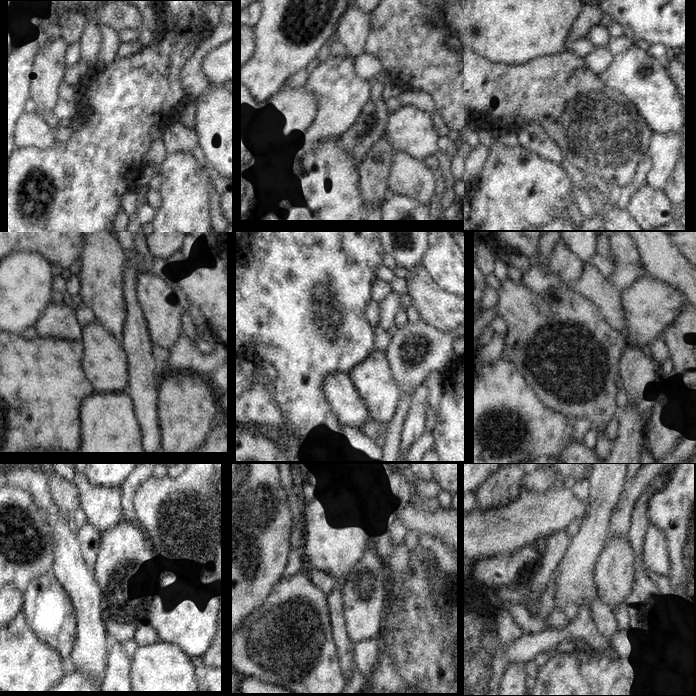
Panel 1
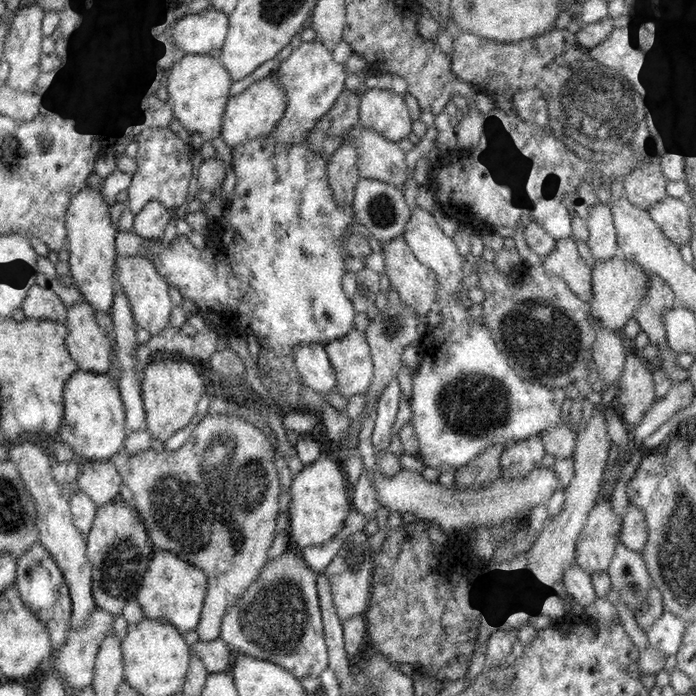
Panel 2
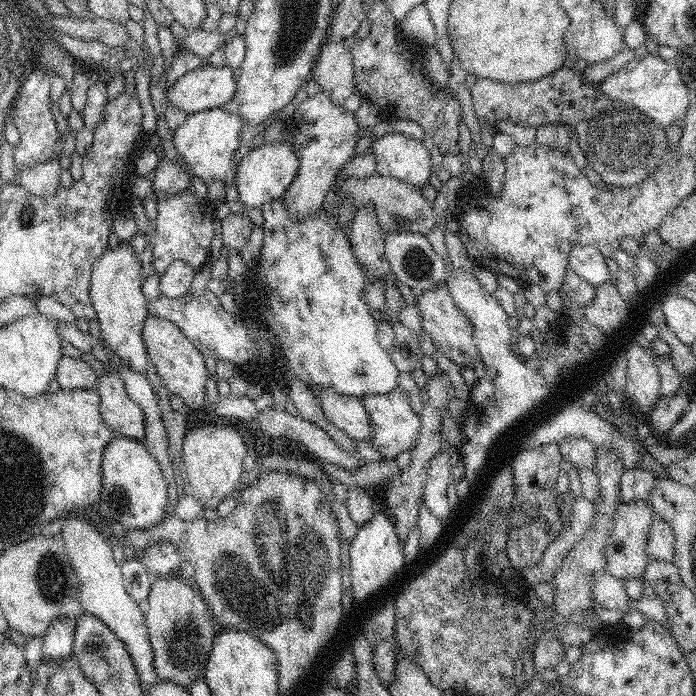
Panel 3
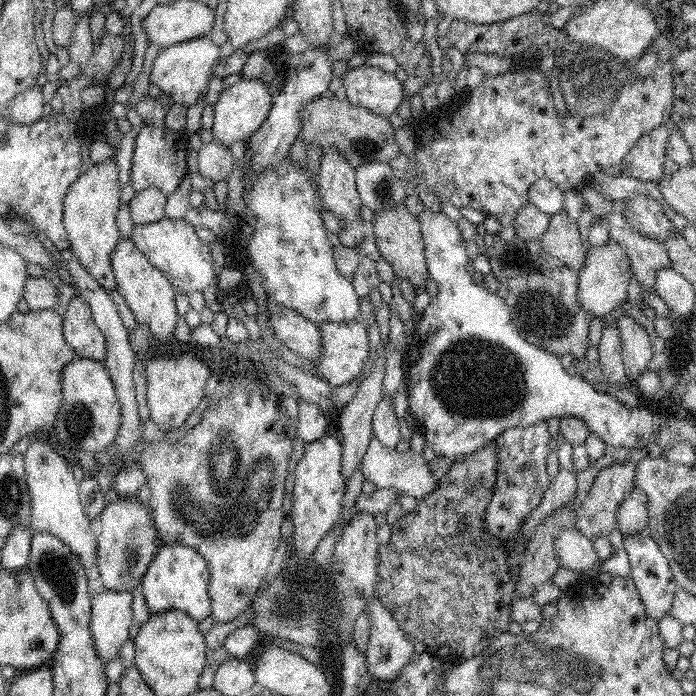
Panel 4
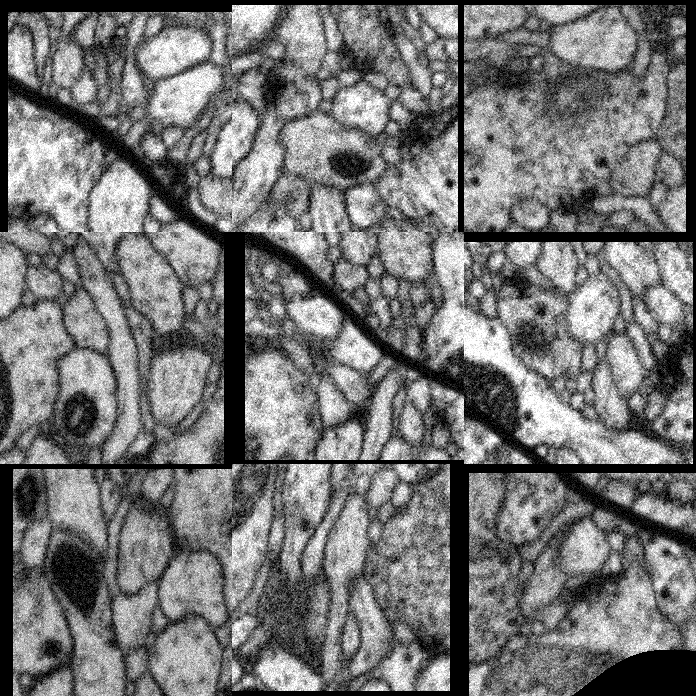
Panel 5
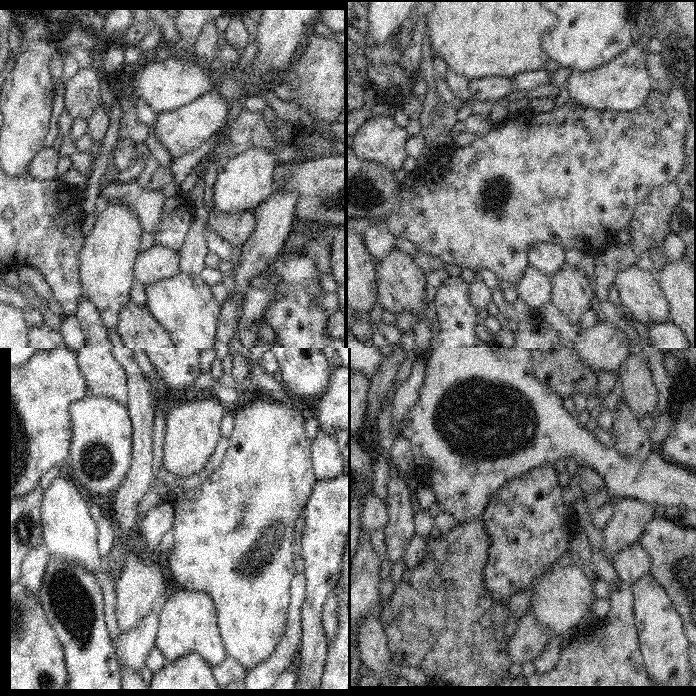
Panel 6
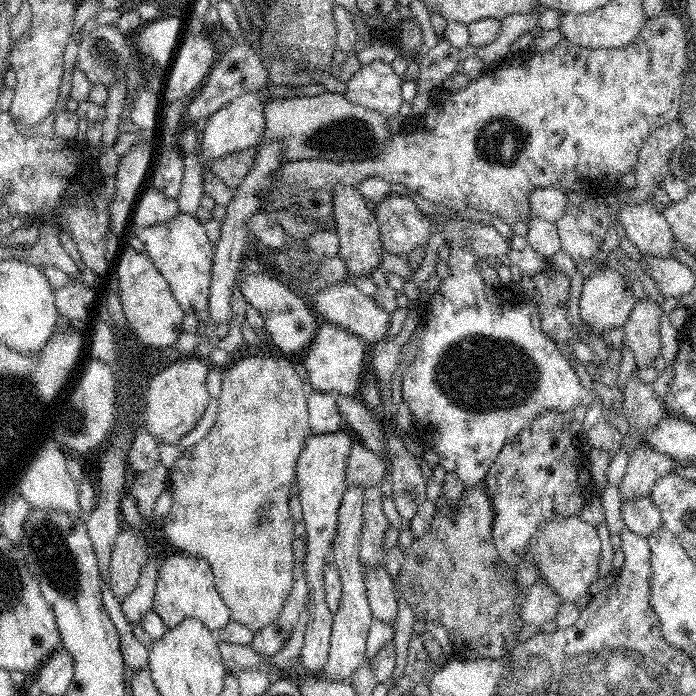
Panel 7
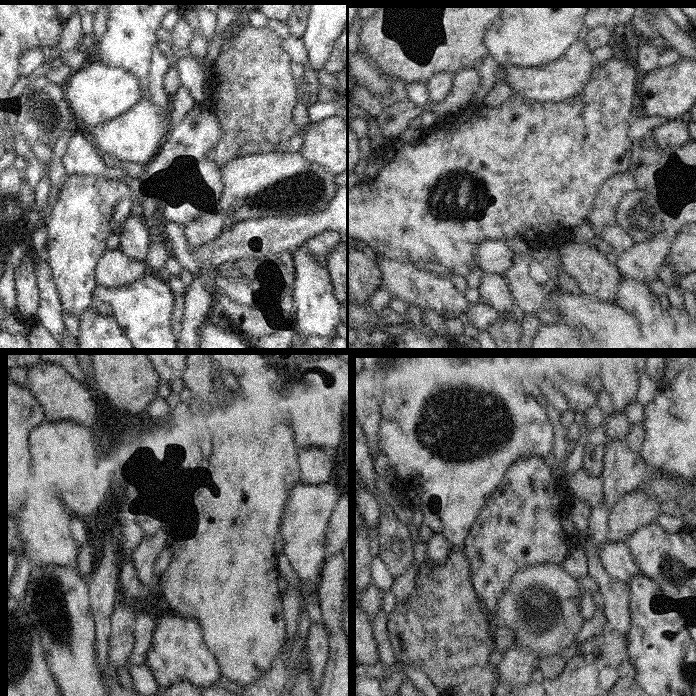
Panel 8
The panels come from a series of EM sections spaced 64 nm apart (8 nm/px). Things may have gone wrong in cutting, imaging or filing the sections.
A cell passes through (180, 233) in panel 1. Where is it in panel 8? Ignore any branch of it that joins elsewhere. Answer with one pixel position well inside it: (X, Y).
(116, 268)

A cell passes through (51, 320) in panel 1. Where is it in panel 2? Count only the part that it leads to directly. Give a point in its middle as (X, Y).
(43, 304)

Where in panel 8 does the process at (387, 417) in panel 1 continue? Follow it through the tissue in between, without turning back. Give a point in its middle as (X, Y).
(318, 408)

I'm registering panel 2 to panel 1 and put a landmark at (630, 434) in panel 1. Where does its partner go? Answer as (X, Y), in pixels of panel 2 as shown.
(603, 409)

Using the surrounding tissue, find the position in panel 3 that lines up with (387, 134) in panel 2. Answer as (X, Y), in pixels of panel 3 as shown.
(411, 182)

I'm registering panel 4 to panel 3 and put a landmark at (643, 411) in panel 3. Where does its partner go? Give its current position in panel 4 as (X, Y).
(636, 385)

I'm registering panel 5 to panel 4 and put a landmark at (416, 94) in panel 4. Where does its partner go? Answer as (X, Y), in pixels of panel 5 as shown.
(409, 112)

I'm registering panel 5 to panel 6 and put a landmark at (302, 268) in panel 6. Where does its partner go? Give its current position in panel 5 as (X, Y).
(280, 231)

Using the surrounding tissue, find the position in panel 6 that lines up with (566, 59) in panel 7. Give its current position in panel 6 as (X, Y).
(566, 118)

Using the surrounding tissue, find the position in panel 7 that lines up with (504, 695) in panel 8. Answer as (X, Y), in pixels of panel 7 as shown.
(521, 647)

